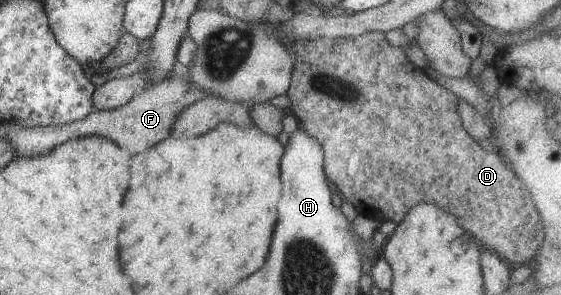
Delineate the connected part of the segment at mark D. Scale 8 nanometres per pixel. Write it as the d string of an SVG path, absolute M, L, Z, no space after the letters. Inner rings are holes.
M367 31L354 37L317 37L307 36L301 39L299 35L293 38L293 42L287 45L287 50L295 54L294 67L290 78L288 96L291 99L289 111L299 119L300 128L309 136L315 137L324 150L324 171L326 177L341 190L345 201L351 202L359 215L375 217L383 221L393 220L399 224L405 215L421 203L431 203L444 209L448 213L455 214L458 223L479 240L484 248L489 248L500 255L513 267L520 266L533 258L538 248L543 244L543 224L539 218L539 212L531 200L531 193L524 182L515 174L513 168L497 152L489 153L483 150L479 142L471 137L461 122L457 113L459 96L456 91L451 91L439 85L429 78L426 70L416 67L409 62L405 50L402 47L394 47L389 44L386 33L381 31Z

